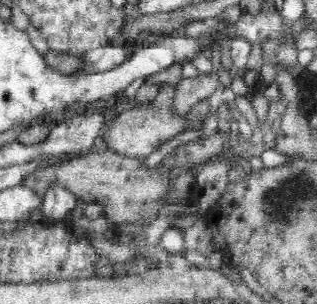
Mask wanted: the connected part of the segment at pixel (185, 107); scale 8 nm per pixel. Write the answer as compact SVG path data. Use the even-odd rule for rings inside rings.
M199 73L194 78L182 78L175 88L174 110L178 114L190 114L192 106L202 99L208 99L220 85L216 73Z

